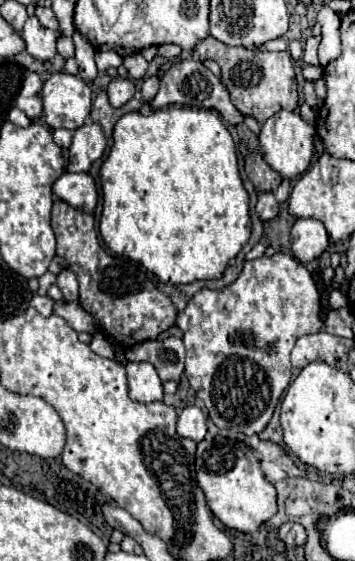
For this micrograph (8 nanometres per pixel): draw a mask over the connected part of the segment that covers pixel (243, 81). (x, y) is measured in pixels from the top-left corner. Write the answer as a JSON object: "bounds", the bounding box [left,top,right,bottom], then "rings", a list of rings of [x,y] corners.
{"bounds":[198,36,298,124],"rings":[[[208,36],[198,46],[198,58],[212,58],[222,70],[222,82],[230,92],[232,104],[242,116],[254,116],[260,124],[280,110],[294,110],[298,104],[294,64],[290,52],[256,52],[248,48],[232,48]]]}

